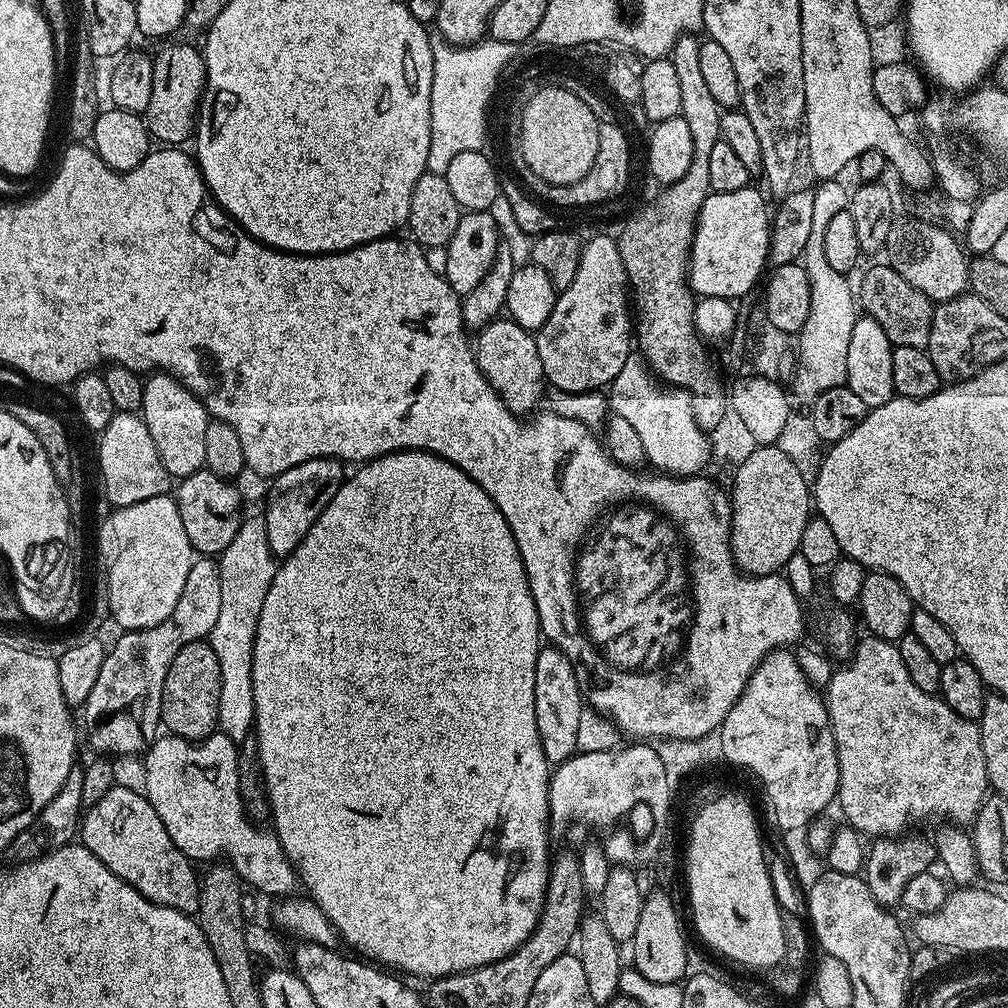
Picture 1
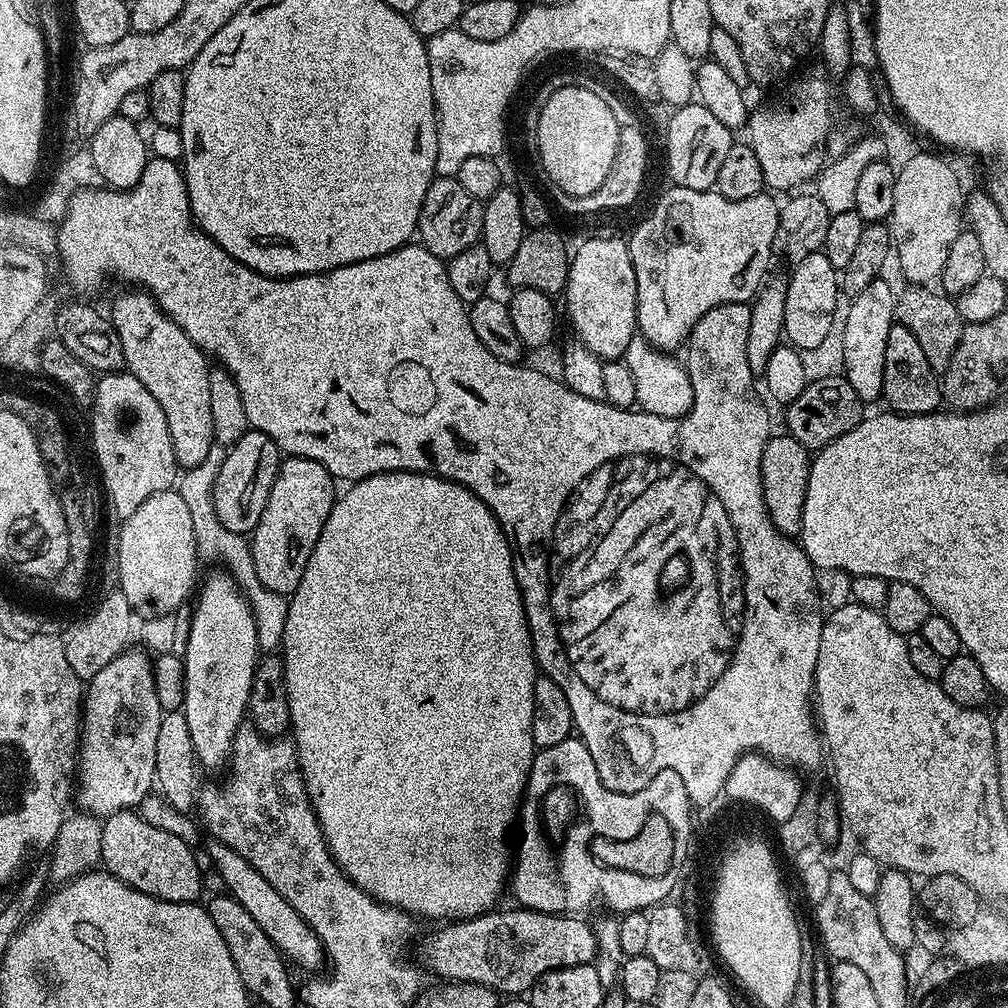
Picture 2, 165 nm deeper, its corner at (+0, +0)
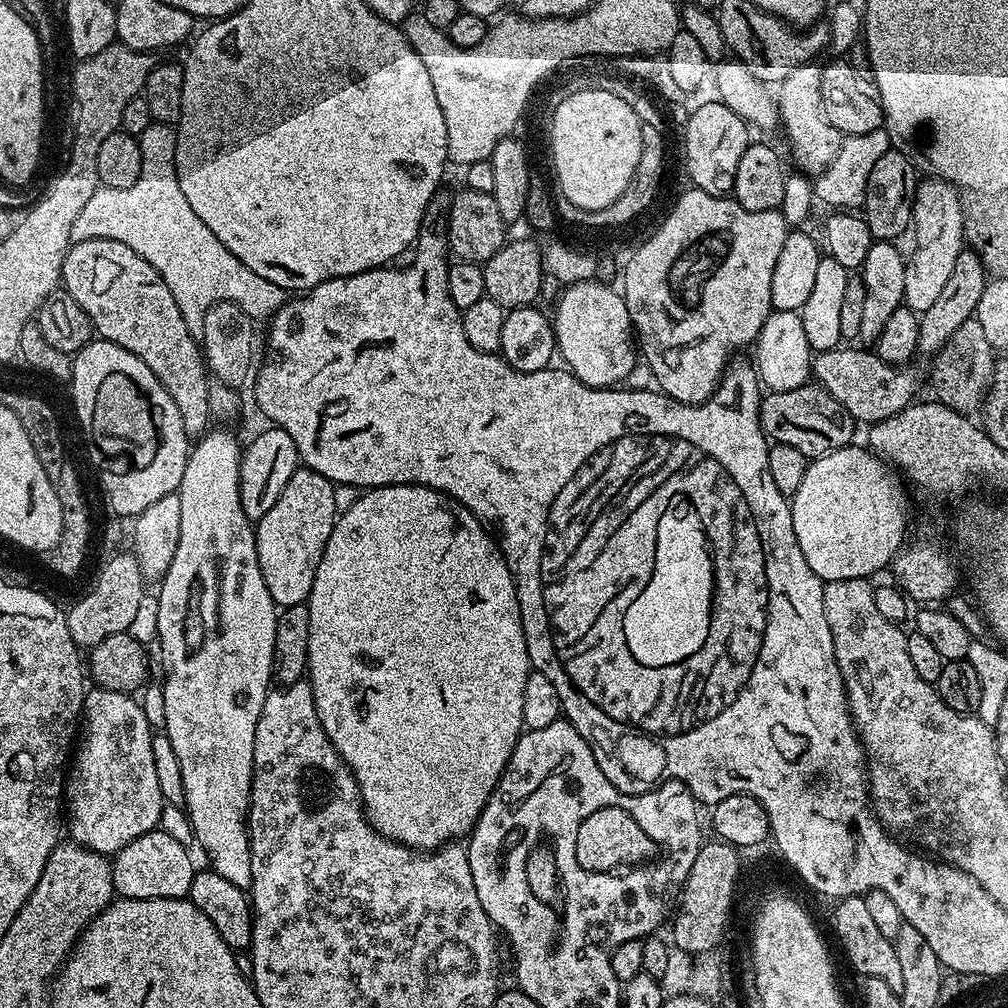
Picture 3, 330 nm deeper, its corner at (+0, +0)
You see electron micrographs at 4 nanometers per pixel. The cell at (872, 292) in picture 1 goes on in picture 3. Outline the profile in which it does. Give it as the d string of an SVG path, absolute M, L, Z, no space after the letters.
M970 319L962 322L954 334L931 357L932 360L932 388L936 391L935 399L947 408L953 408L955 412L972 414L979 409L992 387L992 375L996 369L997 357L993 348L986 340L982 323L978 319Z

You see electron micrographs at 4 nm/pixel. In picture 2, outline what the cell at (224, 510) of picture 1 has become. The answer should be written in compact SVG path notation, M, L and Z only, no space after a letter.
M255 430L244 432L238 443L231 445L227 452L228 457L221 462L212 480L212 505L218 514L218 522L222 522L226 530L248 534L262 518L262 510L266 510L266 502L282 463L282 453L269 436Z

